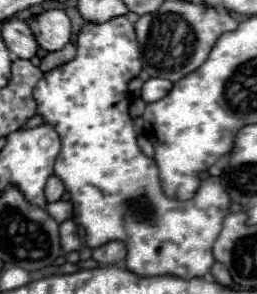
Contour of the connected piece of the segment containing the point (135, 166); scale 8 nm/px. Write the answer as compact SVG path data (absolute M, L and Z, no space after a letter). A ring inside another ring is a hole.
M118 16L102 24L88 22L78 34L76 48L78 54L74 60L42 76L34 88L34 100L38 102L38 114L44 116L44 122L52 124L60 134L62 150L56 158L54 172L72 196L74 220L84 226L86 244L90 248L98 248L112 240L124 242L128 248L128 270L138 276L172 274L180 278L196 278L208 274L214 264L212 244L216 242L220 224L230 210L230 200L220 178L214 176L204 178L204 184L200 184L190 200L172 200L164 194L158 166L154 158L142 154L128 114L128 82L142 70L134 26L126 16Z

